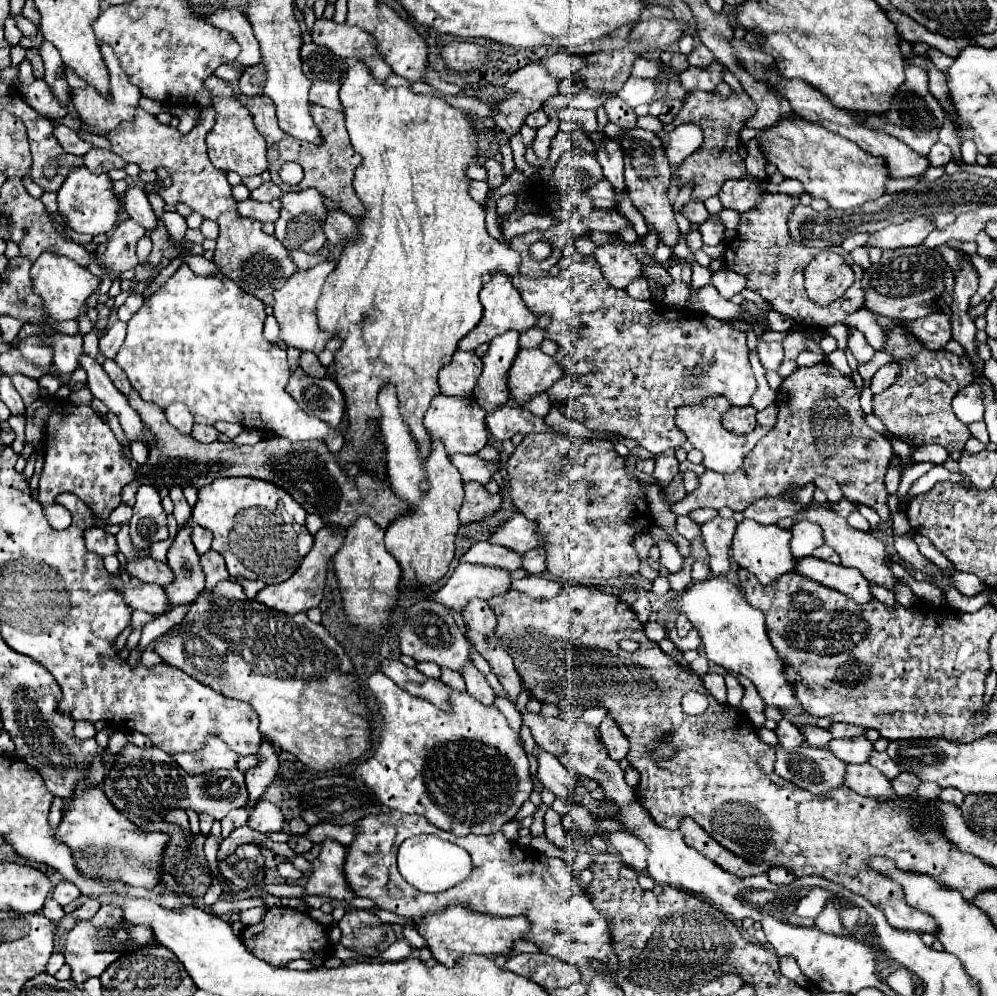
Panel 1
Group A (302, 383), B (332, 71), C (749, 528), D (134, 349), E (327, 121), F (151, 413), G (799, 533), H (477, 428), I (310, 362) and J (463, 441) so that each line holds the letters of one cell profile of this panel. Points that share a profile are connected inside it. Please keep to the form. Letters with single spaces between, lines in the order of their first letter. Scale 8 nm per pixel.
A
B
C
D
E
F
G
H J
I

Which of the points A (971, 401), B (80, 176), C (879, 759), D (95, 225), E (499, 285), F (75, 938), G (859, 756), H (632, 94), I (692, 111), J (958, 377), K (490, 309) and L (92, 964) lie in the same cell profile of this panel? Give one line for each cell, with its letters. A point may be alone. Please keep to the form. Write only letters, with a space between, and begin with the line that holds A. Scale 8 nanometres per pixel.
A
B D
C
E K
F L
G
H
I
J

